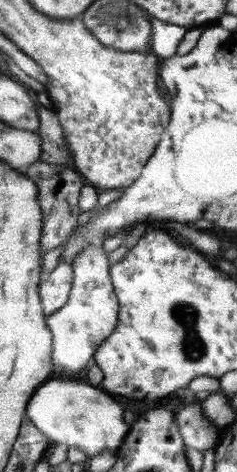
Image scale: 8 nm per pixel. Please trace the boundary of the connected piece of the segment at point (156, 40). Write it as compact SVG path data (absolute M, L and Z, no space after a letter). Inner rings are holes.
M153 16L148 20L150 25L152 25L152 34L148 48L150 52L157 56L158 59L171 58L173 55L176 55L179 43L181 43L188 29L161 21Z

